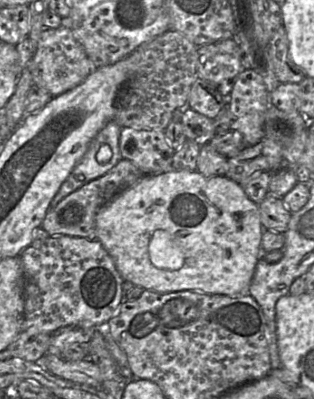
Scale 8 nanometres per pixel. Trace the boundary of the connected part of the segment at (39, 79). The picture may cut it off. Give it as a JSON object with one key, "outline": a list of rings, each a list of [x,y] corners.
{"outline":[[[66,24],[42,31],[36,51],[28,62],[27,68],[31,72],[33,83],[45,88],[52,97],[79,85],[95,69],[84,48]]]}

